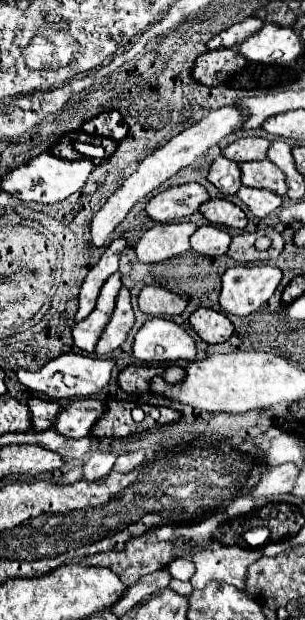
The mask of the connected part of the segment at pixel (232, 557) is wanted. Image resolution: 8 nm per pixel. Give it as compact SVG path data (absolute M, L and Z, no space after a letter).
M219 547L213 551L199 551L193 555L197 567L191 585L203 589L209 581L223 581L235 585L239 591L245 591L247 567L263 557L261 549L251 547Z

